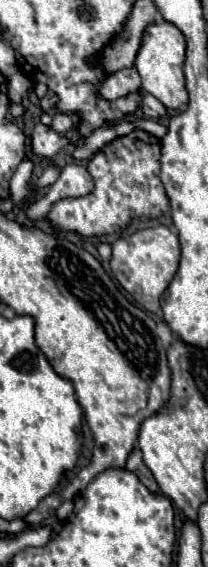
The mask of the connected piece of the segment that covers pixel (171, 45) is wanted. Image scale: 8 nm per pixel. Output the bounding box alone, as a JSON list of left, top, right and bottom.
[136,21,188,111]

